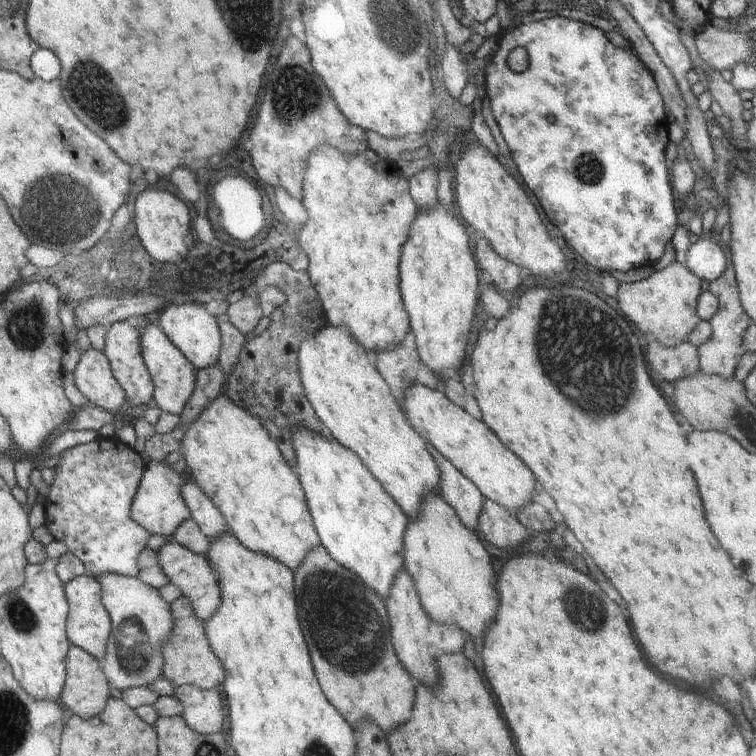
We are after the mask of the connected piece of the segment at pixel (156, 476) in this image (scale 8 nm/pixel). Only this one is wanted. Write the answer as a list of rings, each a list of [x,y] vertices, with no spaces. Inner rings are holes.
[[[150,461],[146,467],[146,472],[142,475],[140,489],[132,504],[132,516],[139,525],[142,525],[150,534],[160,534],[166,538],[176,534],[177,528],[190,519],[192,514],[182,496],[182,488],[185,484],[181,476],[176,474],[170,464],[165,461],[158,463]]]

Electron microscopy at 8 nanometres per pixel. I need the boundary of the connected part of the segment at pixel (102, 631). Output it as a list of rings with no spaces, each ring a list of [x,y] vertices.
[[[88,573],[78,576],[66,585],[71,614],[69,615],[69,637],[74,645],[91,652],[100,662],[104,662],[108,650],[108,640],[112,632],[112,623],[104,602],[104,588],[99,578]]]

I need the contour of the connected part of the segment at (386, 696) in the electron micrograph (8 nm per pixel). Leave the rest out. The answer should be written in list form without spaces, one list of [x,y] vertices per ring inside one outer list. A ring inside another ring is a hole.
[[[321,546],[310,551],[308,559],[300,570],[293,571],[298,576],[298,608],[302,608],[302,628],[310,636],[310,652],[314,652],[314,668],[318,668],[318,680],[326,688],[326,696],[334,700],[334,706],[354,727],[362,719],[372,719],[385,734],[394,727],[412,719],[416,686],[412,676],[392,648],[390,640],[390,620],[385,600],[375,593],[358,575],[335,561]]]

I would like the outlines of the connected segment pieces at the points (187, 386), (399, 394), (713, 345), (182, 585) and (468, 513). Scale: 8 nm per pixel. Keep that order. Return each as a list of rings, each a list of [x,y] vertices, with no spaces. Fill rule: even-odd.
[[[156,321],[145,322],[142,329],[142,352],[147,371],[154,382],[154,405],[181,416],[182,409],[195,387],[195,368]]]
[[[412,329],[404,342],[385,351],[374,352],[374,364],[377,371],[385,377],[393,396],[399,403],[403,399],[404,389],[412,383],[420,383],[430,388],[440,388],[437,376],[422,362],[419,357]]]
[[[722,244],[727,263],[725,271],[713,281],[709,281],[709,290],[712,291],[719,300],[718,312],[709,321],[712,325],[713,335],[708,339],[708,342],[697,348],[698,356],[700,357],[700,372],[706,375],[718,375],[732,379],[736,372],[737,364],[741,360],[741,356],[745,354],[742,346],[743,334],[752,322],[748,313],[745,311],[744,305],[740,299],[740,287],[737,284],[736,269],[733,267],[731,260],[731,248]]]
[[[174,540],[168,541],[159,548],[158,560],[170,582],[178,586],[182,594],[192,601],[196,616],[202,622],[208,622],[218,612],[218,608],[222,604],[220,577],[217,576],[216,569],[210,564],[210,560],[206,556],[192,552]]]
[[[429,441],[426,449],[432,455],[440,471],[439,495],[457,511],[457,515],[470,529],[479,530],[479,516],[484,504],[484,495],[478,487],[446,460]]]

